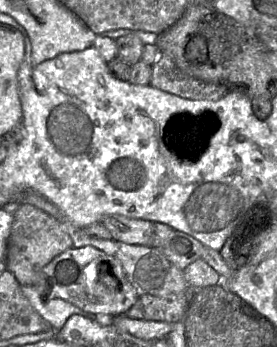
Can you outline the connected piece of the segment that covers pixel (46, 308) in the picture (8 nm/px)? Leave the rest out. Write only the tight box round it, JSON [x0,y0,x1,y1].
[22,286,95,330]

